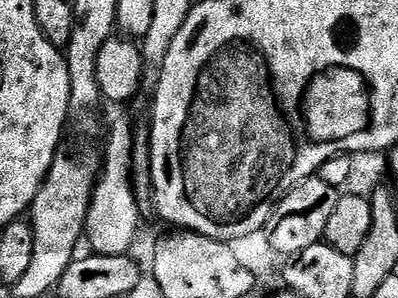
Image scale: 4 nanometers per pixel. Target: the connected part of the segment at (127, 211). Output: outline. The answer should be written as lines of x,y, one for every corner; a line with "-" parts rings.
116,121
112,130
108,133
108,147
102,155
102,170
99,180
96,181
96,189
92,193
92,202
88,212
88,224
86,226
86,241
92,244
91,252
101,257
123,257
129,252
137,234
141,232
140,220
142,214
136,196
132,190
132,134
133,126
124,121

